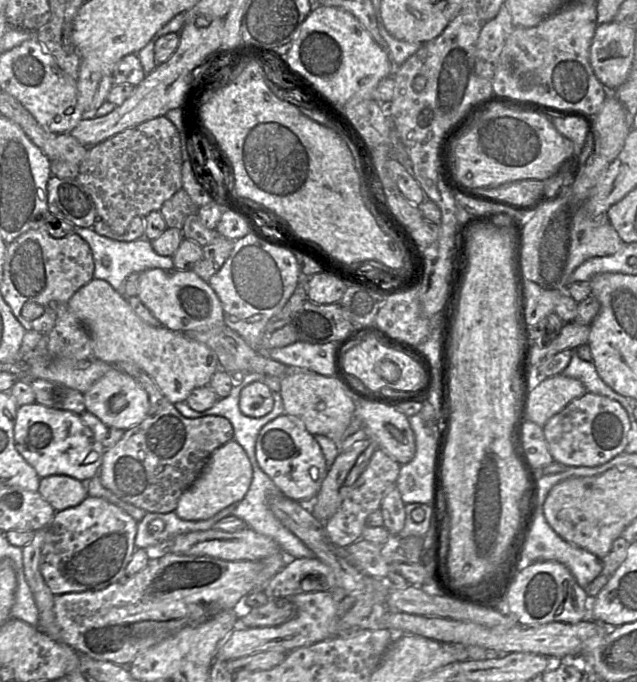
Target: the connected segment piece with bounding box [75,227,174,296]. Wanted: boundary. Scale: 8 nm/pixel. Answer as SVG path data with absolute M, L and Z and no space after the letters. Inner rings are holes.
M75 228L75 233L83 238L90 246L93 260L94 273L93 279L107 281L120 295L126 296L124 280L133 272L143 272L151 268L161 268L164 270L174 270L172 257L161 256L152 247L152 240L145 237L133 241L117 241L99 235L92 228ZM104 257L110 258L109 267L102 264Z

